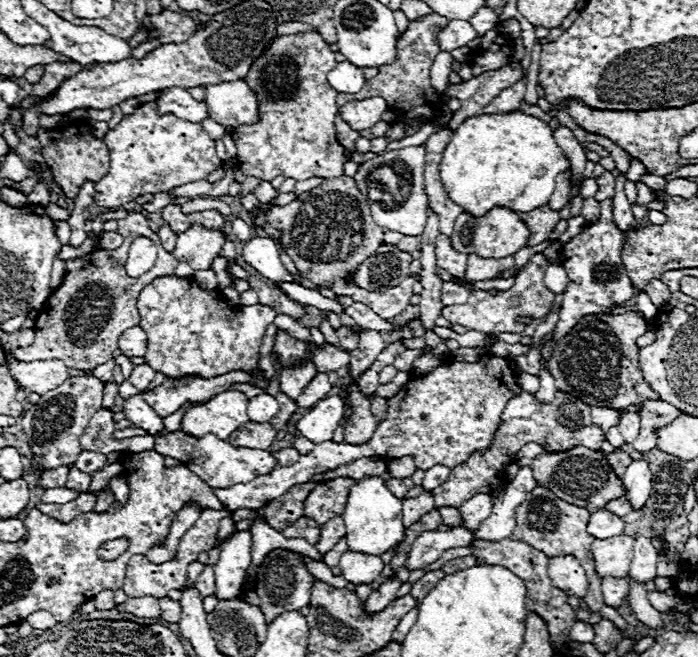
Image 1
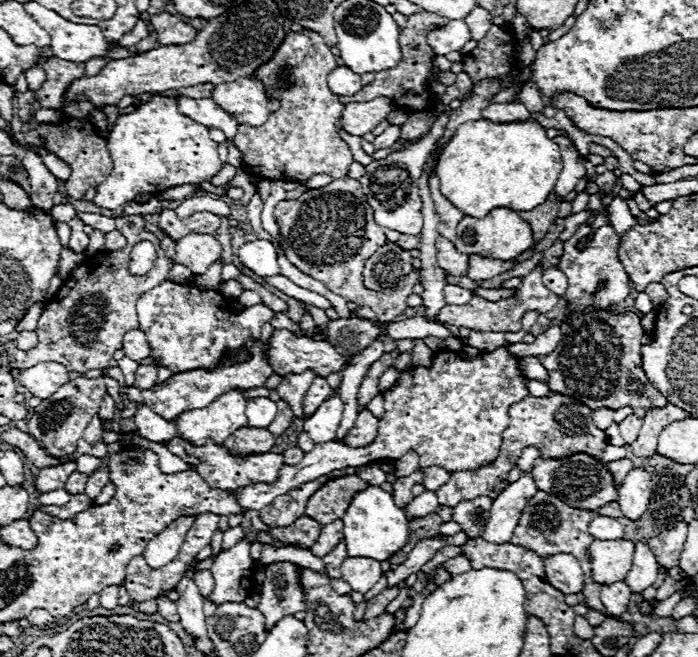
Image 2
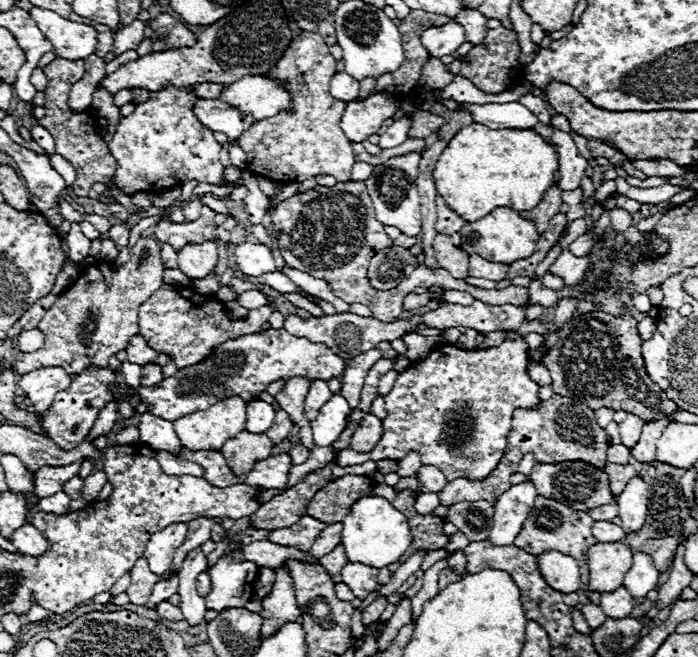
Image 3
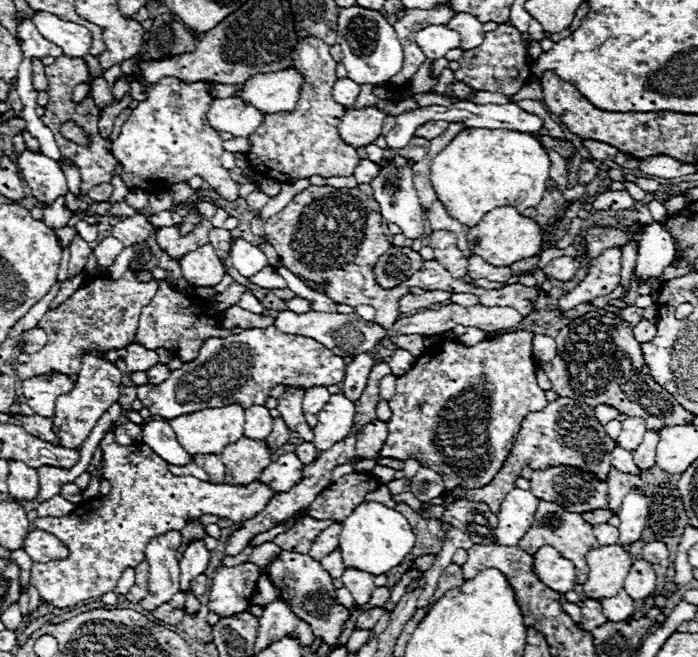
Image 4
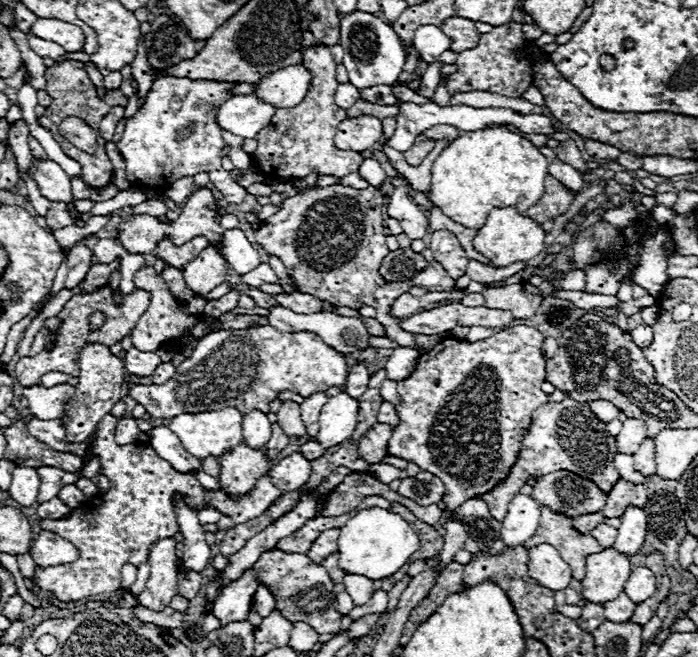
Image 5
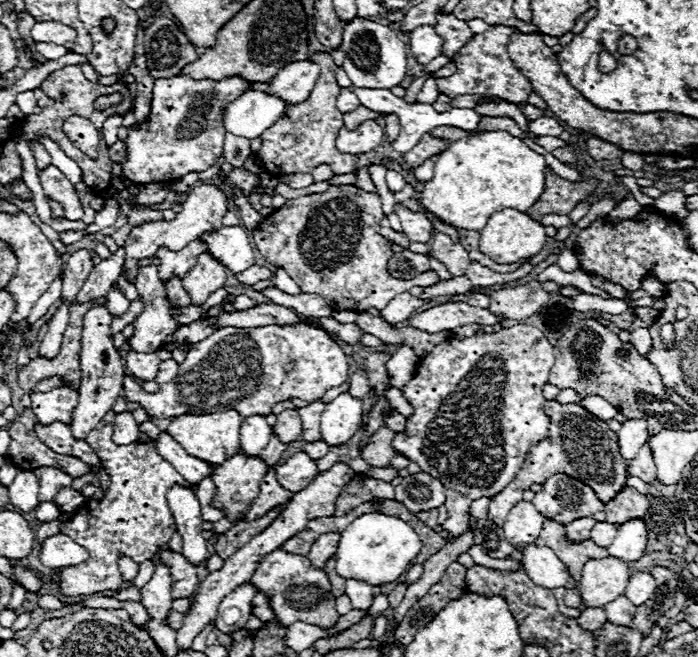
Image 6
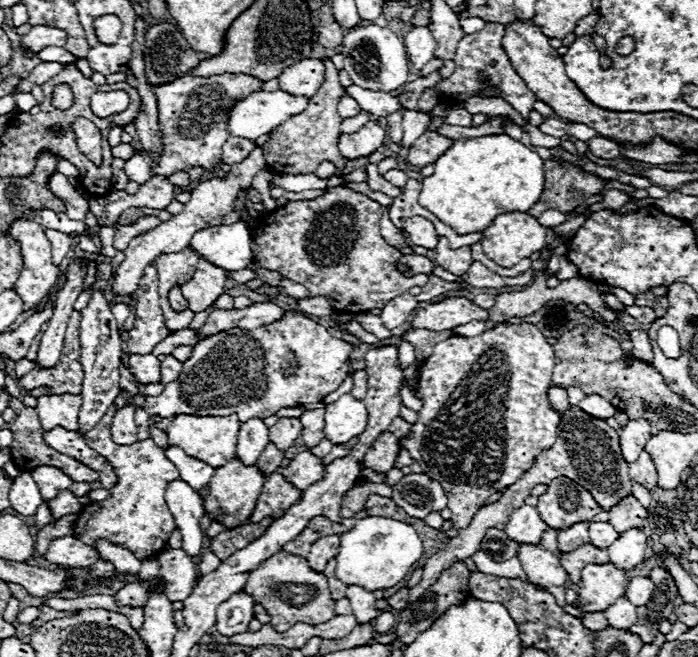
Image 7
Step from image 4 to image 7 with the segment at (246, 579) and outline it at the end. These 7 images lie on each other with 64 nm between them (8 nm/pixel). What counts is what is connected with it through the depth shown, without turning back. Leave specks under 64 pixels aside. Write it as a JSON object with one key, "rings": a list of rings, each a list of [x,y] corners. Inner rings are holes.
{"rings":[[[244,590],[232,594],[228,602],[220,604],[218,616],[216,616],[216,630],[222,636],[234,636],[248,630],[250,620],[254,618],[254,600]]]}

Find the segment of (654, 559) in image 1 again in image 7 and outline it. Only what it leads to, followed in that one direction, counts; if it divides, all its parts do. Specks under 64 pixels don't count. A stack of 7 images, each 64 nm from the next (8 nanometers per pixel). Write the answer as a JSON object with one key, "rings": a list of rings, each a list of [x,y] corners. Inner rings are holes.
{"rings":[[[636,576],[628,582],[626,586],[626,594],[624,598],[628,598],[628,602],[632,602],[634,606],[644,606],[654,594],[654,584],[648,576]]]}

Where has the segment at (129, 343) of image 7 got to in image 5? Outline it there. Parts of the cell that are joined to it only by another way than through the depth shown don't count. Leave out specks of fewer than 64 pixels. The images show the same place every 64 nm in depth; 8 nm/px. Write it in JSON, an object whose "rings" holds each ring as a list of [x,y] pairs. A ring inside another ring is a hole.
{"rings":[[[146,266],[142,270],[138,270],[133,277],[133,283],[140,290],[146,290],[150,292],[150,304],[148,304],[148,310],[140,316],[134,332],[132,332],[132,346],[138,348],[138,350],[144,350],[144,352],[156,352],[162,344],[168,344],[172,340],[178,340],[178,346],[182,344],[182,352],[184,356],[190,356],[192,348],[196,346],[196,338],[190,338],[184,334],[186,328],[194,326],[200,322],[200,318],[196,316],[188,316],[186,314],[186,306],[180,304],[178,300],[174,300],[174,296],[170,294],[168,286],[164,284],[164,278],[160,274],[154,272],[152,266]]]}

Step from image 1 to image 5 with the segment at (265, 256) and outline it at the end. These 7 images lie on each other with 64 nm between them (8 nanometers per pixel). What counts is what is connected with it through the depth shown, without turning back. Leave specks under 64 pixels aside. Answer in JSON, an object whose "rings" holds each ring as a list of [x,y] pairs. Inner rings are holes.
{"rings":[[[232,228],[222,234],[218,252],[238,274],[246,274],[260,264],[260,254],[252,248],[252,244],[240,228]]]}

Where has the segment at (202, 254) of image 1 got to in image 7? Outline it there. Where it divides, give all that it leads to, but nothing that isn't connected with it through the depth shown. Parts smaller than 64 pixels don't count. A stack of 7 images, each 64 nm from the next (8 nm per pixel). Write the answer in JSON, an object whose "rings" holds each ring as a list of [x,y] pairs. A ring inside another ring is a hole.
{"rings":[[[200,258],[192,280],[180,288],[182,296],[188,300],[188,308],[194,314],[208,310],[218,300],[218,296],[224,294],[226,278],[226,270],[220,270],[218,266],[212,266]]]}

